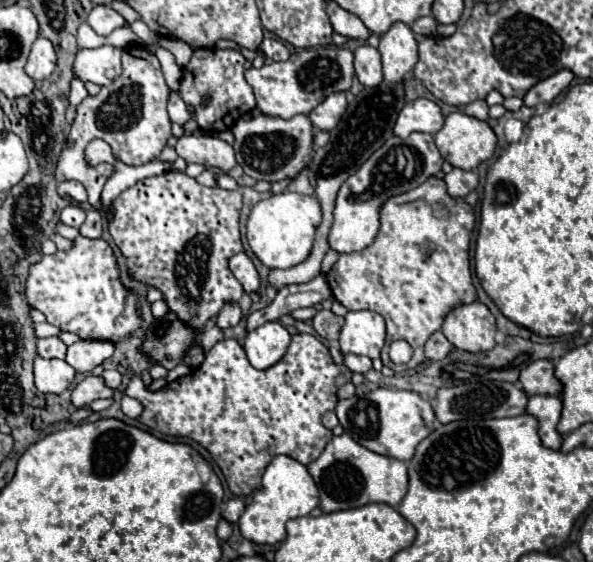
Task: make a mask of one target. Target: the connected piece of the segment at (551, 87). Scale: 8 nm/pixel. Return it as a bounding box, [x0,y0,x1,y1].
[524,70,574,108]

